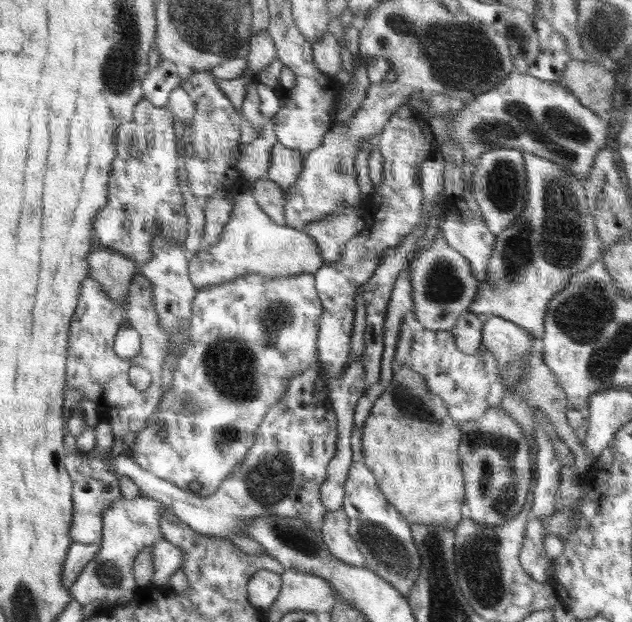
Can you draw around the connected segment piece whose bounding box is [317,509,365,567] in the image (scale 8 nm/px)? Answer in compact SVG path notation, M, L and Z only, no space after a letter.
M343 509L326 512L317 526L327 549L338 560L352 566L365 566L364 555L348 532L349 519Z

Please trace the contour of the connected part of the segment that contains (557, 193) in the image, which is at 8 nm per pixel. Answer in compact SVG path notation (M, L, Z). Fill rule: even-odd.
M523 152L523 159L528 183L525 184L525 207L506 230L496 235L493 253L488 263L487 280L480 283L478 294L470 304L469 311L476 315L485 313L505 318L521 326L538 340L544 334L547 304L559 290L562 290L574 273L586 270L591 264L601 260L603 244L594 217L590 214L582 184L562 166L537 154Z

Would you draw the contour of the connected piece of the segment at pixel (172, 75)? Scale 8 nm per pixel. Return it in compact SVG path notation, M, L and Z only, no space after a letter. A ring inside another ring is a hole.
M161 60L156 68L149 69L141 84L145 99L154 106L167 106L171 90L181 86L178 71L179 66L170 60Z

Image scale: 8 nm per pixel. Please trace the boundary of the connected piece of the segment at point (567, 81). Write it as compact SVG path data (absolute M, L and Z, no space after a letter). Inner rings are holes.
M571 60L559 81L584 105L601 115L612 110L616 83L613 73L597 62Z

